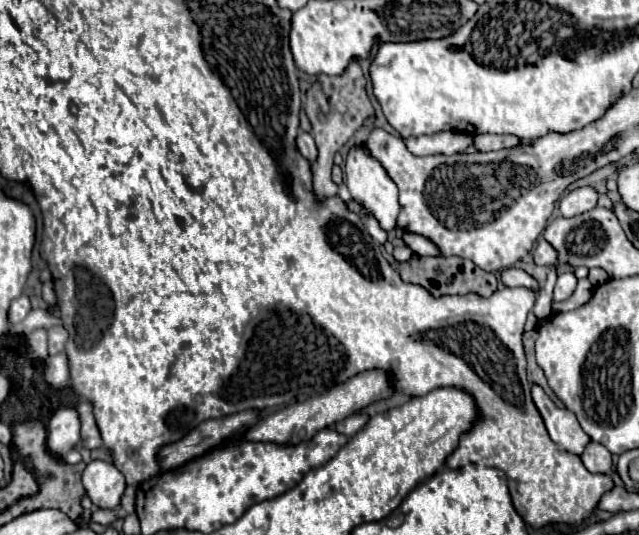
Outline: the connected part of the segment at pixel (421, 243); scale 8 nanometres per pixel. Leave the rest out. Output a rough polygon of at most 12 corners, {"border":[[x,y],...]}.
{"border":[[403,234],[405,244],[419,256],[441,256],[427,238]]}

